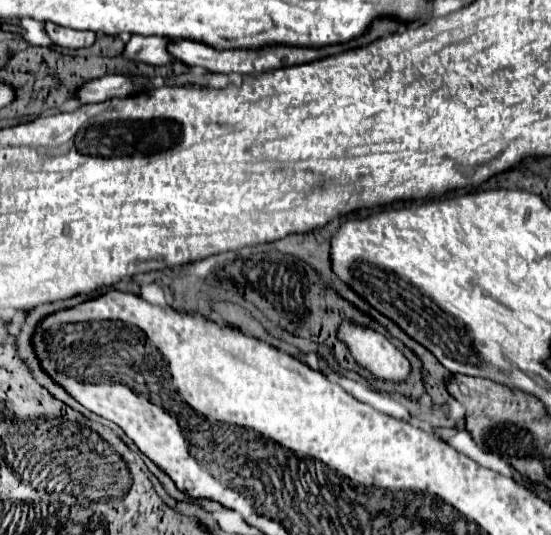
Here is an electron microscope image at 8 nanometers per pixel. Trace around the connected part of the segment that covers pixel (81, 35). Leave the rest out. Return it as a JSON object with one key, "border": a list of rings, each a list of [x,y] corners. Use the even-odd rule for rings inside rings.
{"border":[[[45,22],[45,30],[53,44],[63,46],[63,48],[85,48],[95,42],[95,32],[89,30],[67,30],[63,26],[51,26],[51,22]]]}

